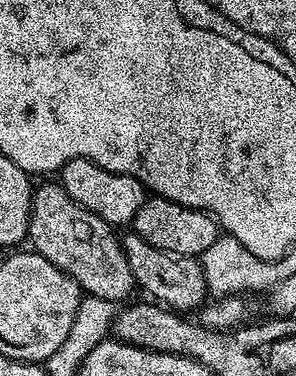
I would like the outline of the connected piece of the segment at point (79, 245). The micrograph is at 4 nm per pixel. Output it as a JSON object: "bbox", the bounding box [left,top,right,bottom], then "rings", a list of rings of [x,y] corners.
{"bbox":[27,184,137,303],"rings":[[[37,184],[35,186],[32,195],[30,227],[27,235],[27,240],[32,241],[31,248],[35,252],[42,254],[46,259],[50,259],[50,263],[54,263],[54,267],[58,267],[66,275],[70,275],[75,279],[87,296],[120,303],[128,299],[123,299],[123,297],[130,296],[132,289],[137,288],[137,283],[130,271],[130,263],[126,263],[121,238],[118,233],[116,237],[116,233],[117,230],[102,219],[98,219],[98,215],[94,215],[90,211],[86,211],[86,207],[74,203],[74,199],[70,199],[70,195],[66,195],[66,191],[60,184]]]}

